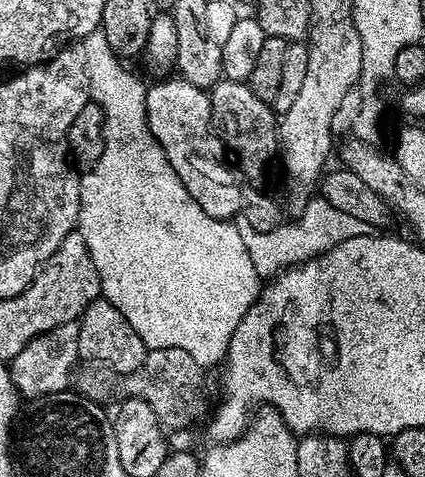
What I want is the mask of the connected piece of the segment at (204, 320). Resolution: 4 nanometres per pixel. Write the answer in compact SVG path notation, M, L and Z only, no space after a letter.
M104 29L90 32L90 36L86 36L82 40L82 45L86 56L86 72L90 75L90 98L91 101L100 105L104 113L104 147L102 148L102 160L98 160L98 164L94 164L92 170L85 170L80 174L78 233L82 236L82 240L86 240L86 248L90 248L90 260L94 260L94 268L98 268L100 293L107 302L114 304L114 308L118 308L118 312L122 312L122 316L126 316L130 328L134 328L134 332L138 332L138 336L142 336L144 345L148 350L161 350L177 346L182 348L182 352L190 352L190 356L194 356L194 360L199 366L211 368L215 362L216 365L223 363L230 340L234 336L234 328L238 328L242 316L246 316L246 312L259 299L262 289L260 278L271 280L282 269L281 263L268 262L269 235L258 234L254 228L250 228L250 224L246 224L246 220L242 217L237 217L235 221L232 221L206 216L206 212L202 212L202 204L198 204L194 200L194 196L190 196L190 192L186 192L186 184L182 184L182 180L178 180L178 172L174 172L174 168L170 168L170 160L166 160L166 152L162 152L162 148L156 143L156 137L150 132L146 106L148 92L145 83L140 83L124 67L127 65L106 41Z

